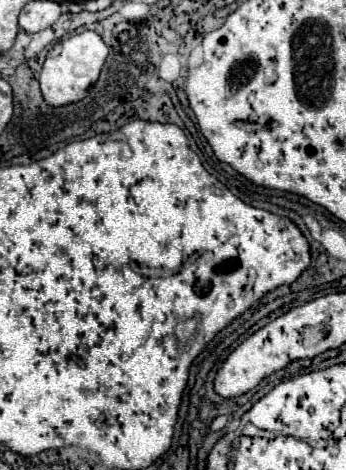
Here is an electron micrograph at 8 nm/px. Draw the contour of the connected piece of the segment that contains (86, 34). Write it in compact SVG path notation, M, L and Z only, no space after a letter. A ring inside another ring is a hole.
M83 30L79 34L73 34L69 38L59 40L47 52L45 62L43 62L43 70L39 76L45 102L49 106L65 106L65 104L73 104L73 102L83 100L85 94L89 92L89 88L97 82L107 54L109 54L109 50L107 50L105 42L93 30Z

